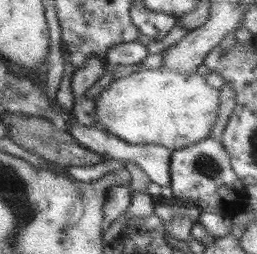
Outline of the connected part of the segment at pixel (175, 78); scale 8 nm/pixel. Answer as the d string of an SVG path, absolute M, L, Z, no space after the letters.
M162 66L150 70L144 68L138 73L114 79L91 101L96 102L94 118L98 122L97 127L124 142L160 144L174 151L196 144L209 136L218 117L219 91L206 83L206 78L197 71L186 74L186 72L176 72L168 66Z

